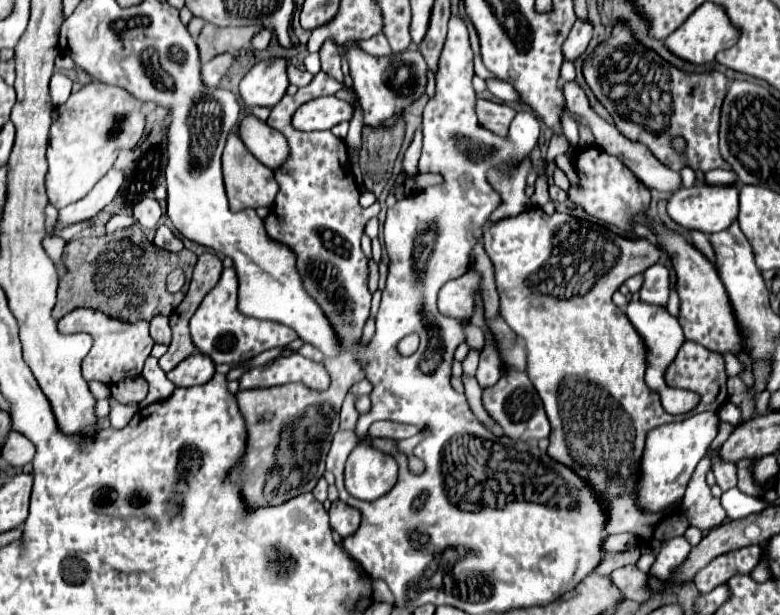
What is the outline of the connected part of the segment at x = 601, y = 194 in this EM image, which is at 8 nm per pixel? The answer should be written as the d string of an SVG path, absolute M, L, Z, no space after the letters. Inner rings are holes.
M579 148L577 150L577 158L575 158L575 168L581 176L581 186L583 190L569 190L569 200L577 206L581 206L585 212L589 212L591 216L603 220L603 222L611 222L617 224L621 228L629 228L629 218L633 214L643 214L649 206L649 190L645 184L641 184L641 180L637 180L633 176L633 172L629 172L629 168L625 168L625 164L603 152L601 148Z

